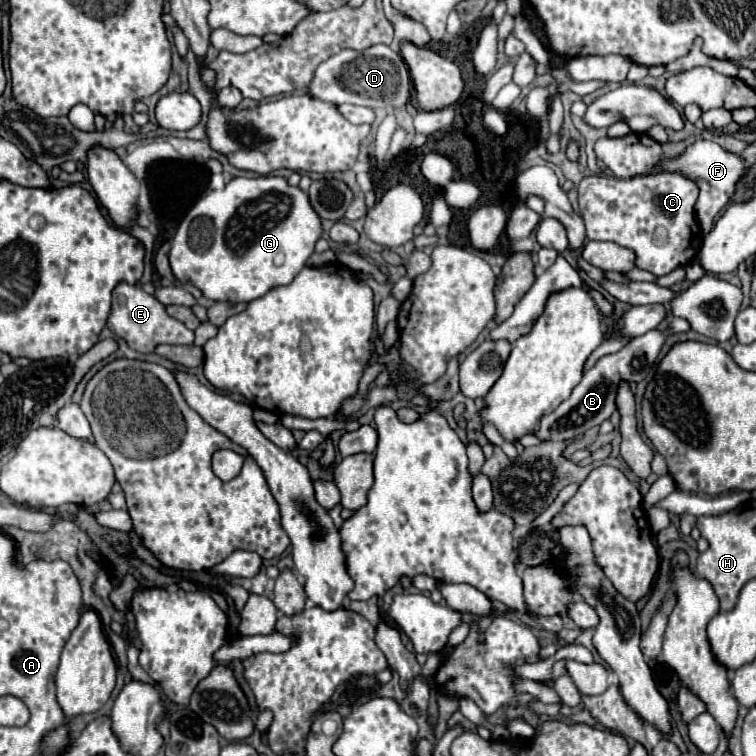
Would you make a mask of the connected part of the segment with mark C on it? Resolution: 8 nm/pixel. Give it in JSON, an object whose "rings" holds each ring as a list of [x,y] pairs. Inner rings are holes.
{"rings":[[[658,172],[626,180],[586,176],[578,184],[580,216],[590,240],[610,240],[636,252],[636,266],[656,276],[672,272],[676,266],[692,262],[698,254],[696,236],[700,224],[694,214],[698,184],[680,172]]]}

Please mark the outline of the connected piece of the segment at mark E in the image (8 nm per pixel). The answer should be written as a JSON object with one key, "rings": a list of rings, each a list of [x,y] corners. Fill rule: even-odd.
{"rings":[[[118,284],[112,292],[112,314],[108,318],[108,328],[124,338],[132,350],[152,352],[158,344],[194,344],[194,332],[188,330],[182,322],[166,314],[166,306],[158,302],[152,294],[144,292],[140,286]]]}

